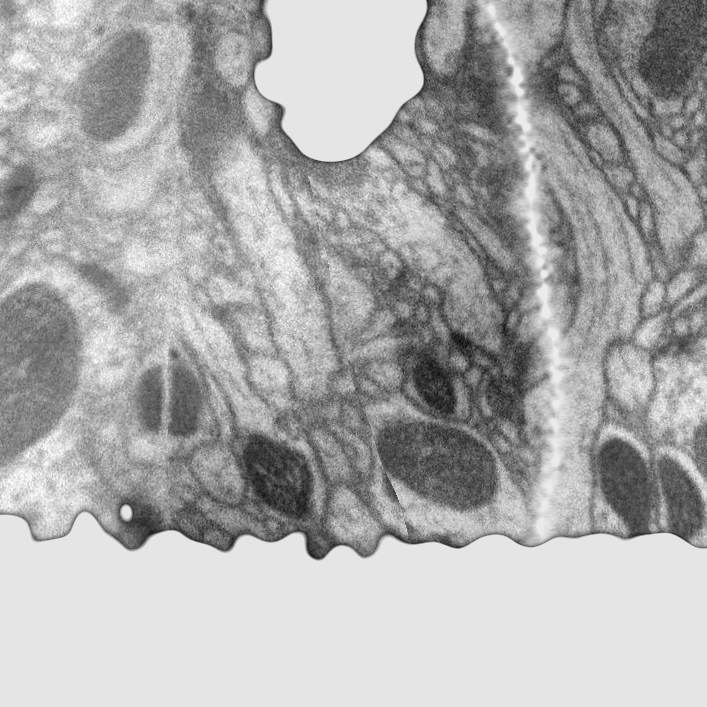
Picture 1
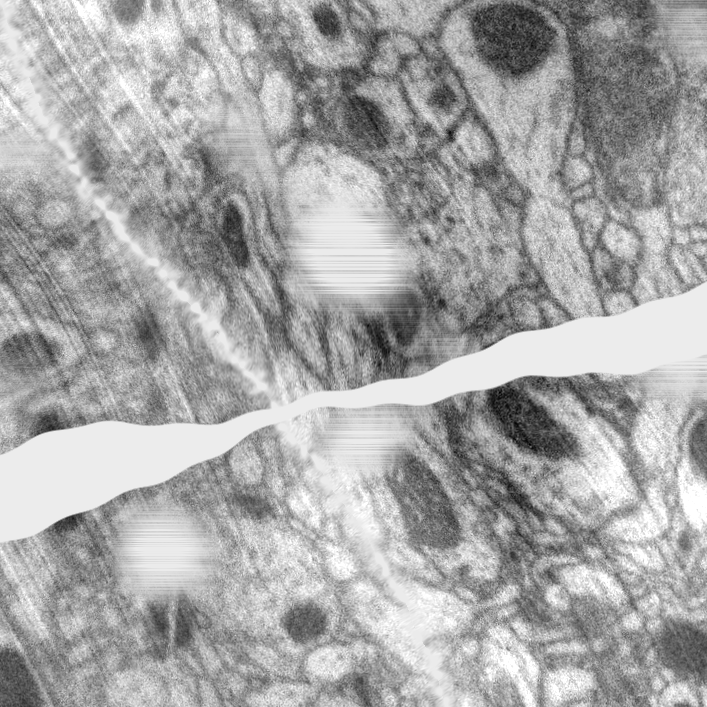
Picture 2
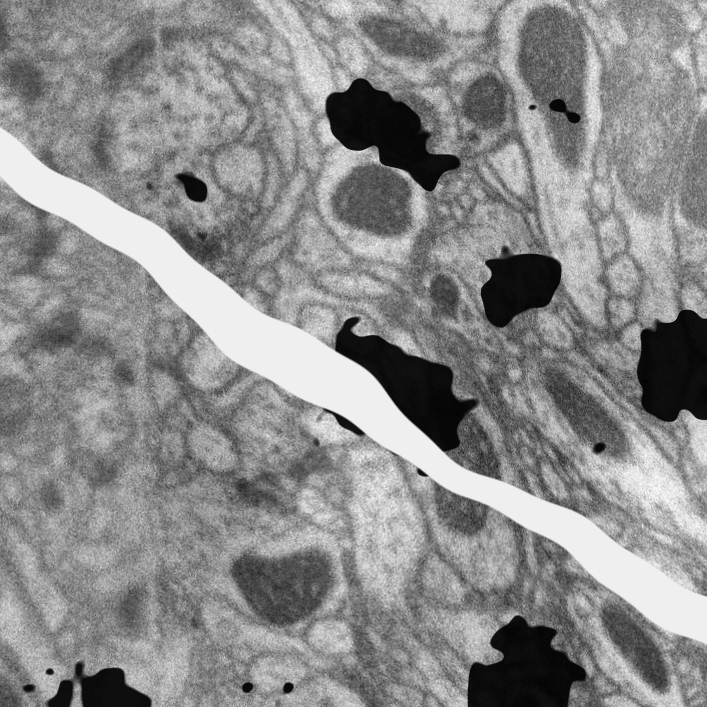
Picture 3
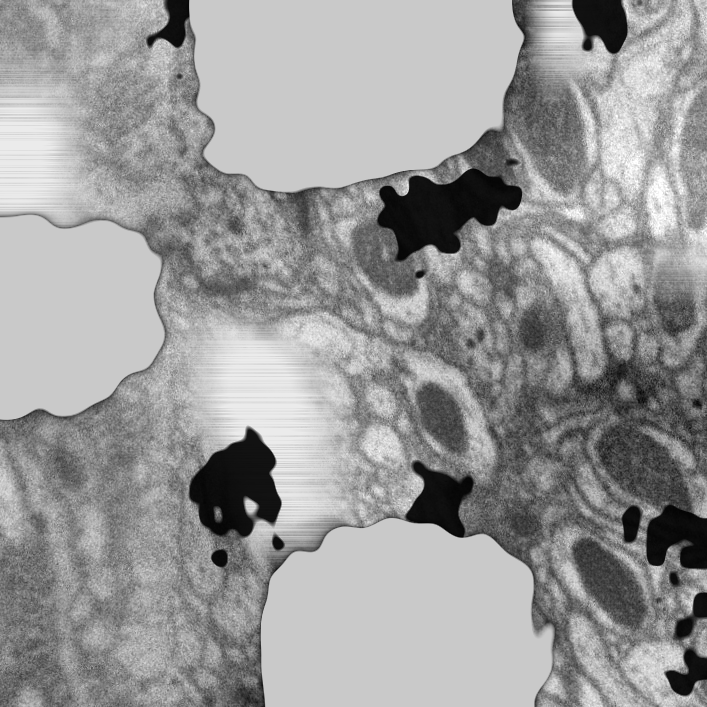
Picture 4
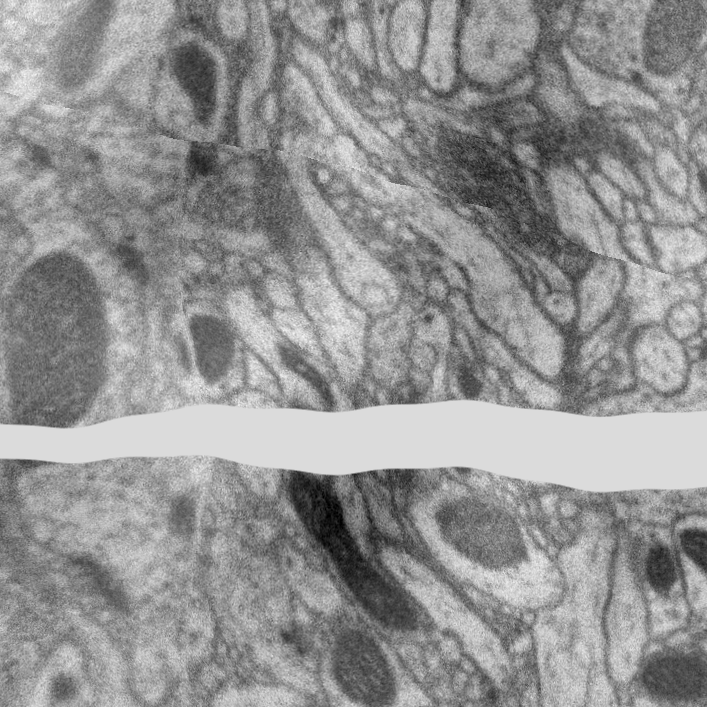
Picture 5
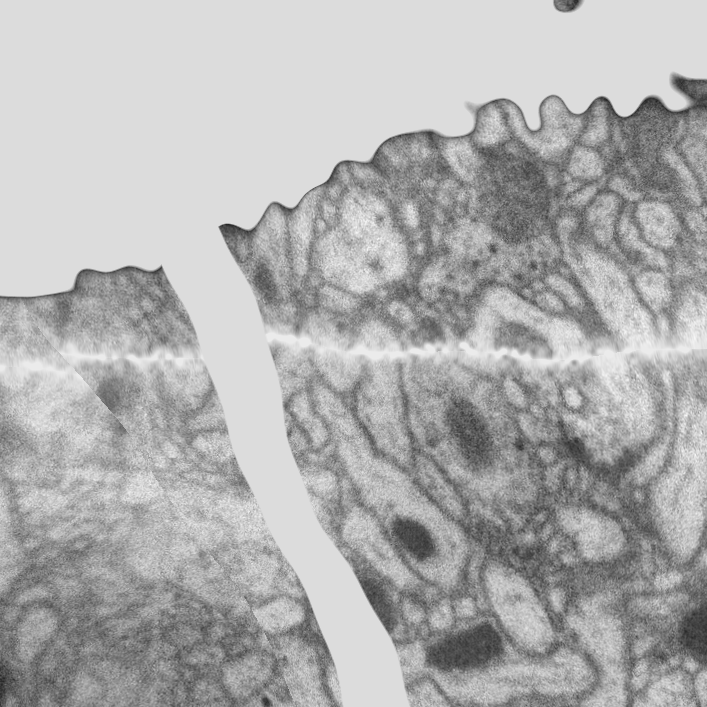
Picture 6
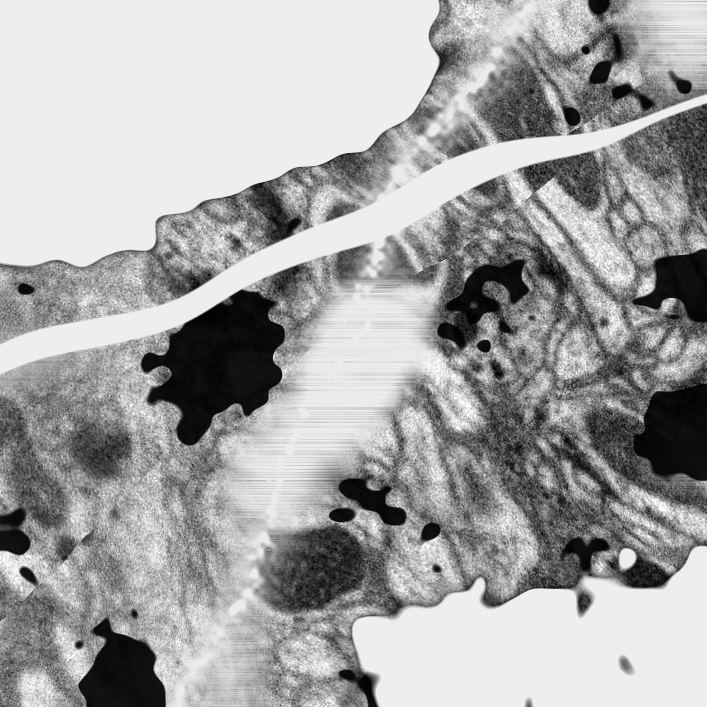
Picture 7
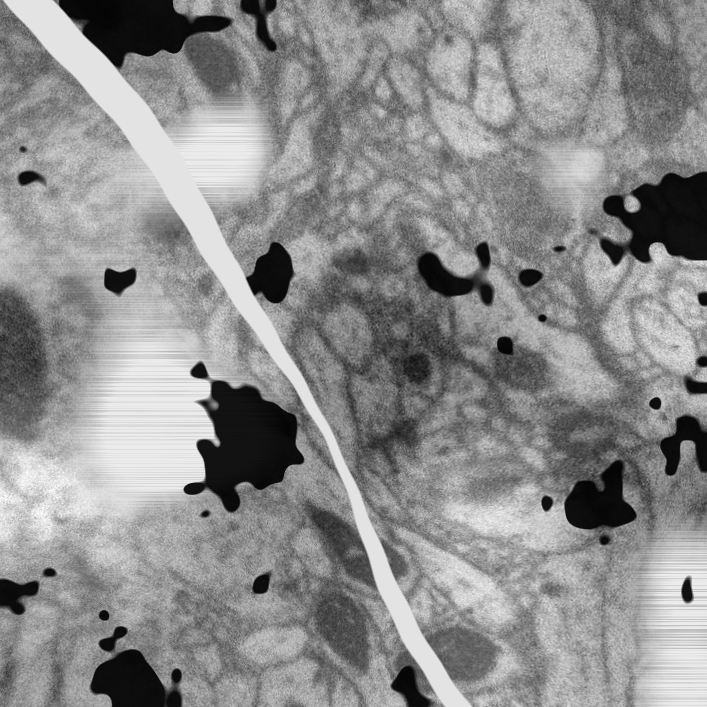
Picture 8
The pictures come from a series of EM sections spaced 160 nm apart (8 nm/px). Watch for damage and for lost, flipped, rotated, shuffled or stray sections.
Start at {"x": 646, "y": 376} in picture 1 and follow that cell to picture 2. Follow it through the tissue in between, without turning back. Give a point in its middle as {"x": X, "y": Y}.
{"x": 515, "y": 57}

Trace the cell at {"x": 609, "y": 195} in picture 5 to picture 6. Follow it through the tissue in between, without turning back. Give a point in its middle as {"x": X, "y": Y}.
{"x": 629, "y": 236}

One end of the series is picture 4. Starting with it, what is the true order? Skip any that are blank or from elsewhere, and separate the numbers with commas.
4, 7, 3, 2, 6, 8, 5, 1

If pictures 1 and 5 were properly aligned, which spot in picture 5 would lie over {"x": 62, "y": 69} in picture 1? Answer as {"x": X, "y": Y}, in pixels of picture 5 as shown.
{"x": 27, "y": 33}

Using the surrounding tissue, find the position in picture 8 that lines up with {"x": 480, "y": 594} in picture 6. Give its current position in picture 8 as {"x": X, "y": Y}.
{"x": 454, "y": 599}

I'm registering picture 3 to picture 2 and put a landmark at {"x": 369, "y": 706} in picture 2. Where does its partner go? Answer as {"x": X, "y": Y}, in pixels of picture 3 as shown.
{"x": 353, "y": 690}

